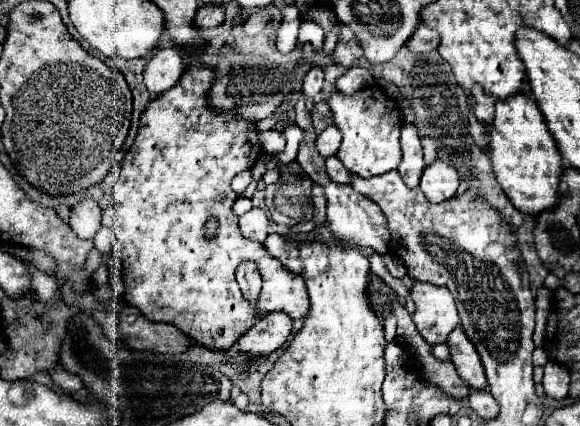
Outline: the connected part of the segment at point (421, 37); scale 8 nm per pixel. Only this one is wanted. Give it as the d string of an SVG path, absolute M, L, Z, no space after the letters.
M420 24L418 30L414 32L414 36L408 40L408 48L412 52L418 52L418 54L426 54L426 52L432 52L438 48L438 32L434 32L432 28L428 28L426 24Z

